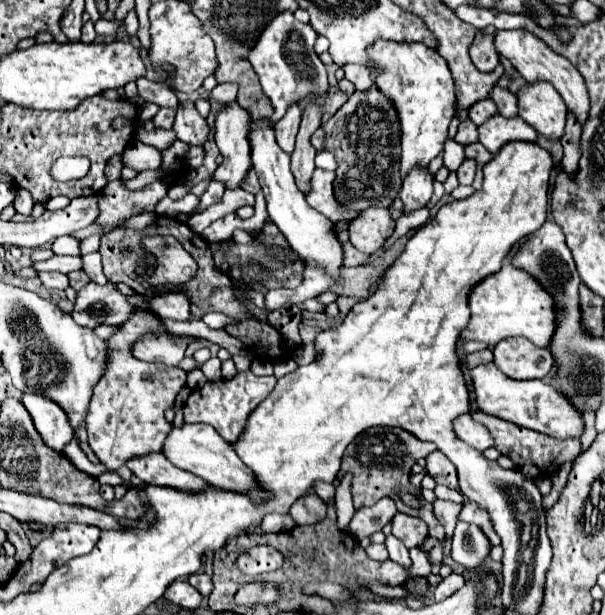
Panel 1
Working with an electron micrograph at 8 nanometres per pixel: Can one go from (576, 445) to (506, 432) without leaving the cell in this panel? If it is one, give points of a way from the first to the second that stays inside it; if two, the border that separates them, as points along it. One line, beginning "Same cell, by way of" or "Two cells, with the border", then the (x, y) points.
Same cell, by way of (540, 441)

